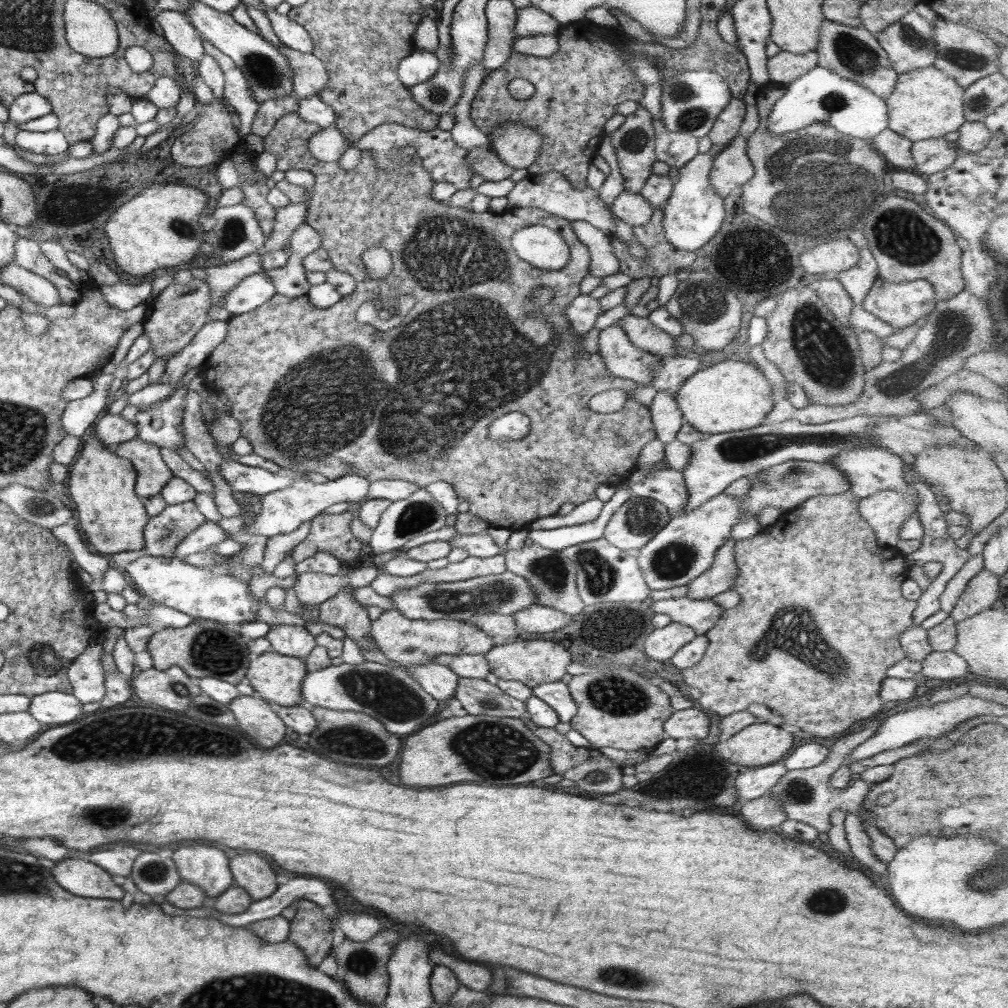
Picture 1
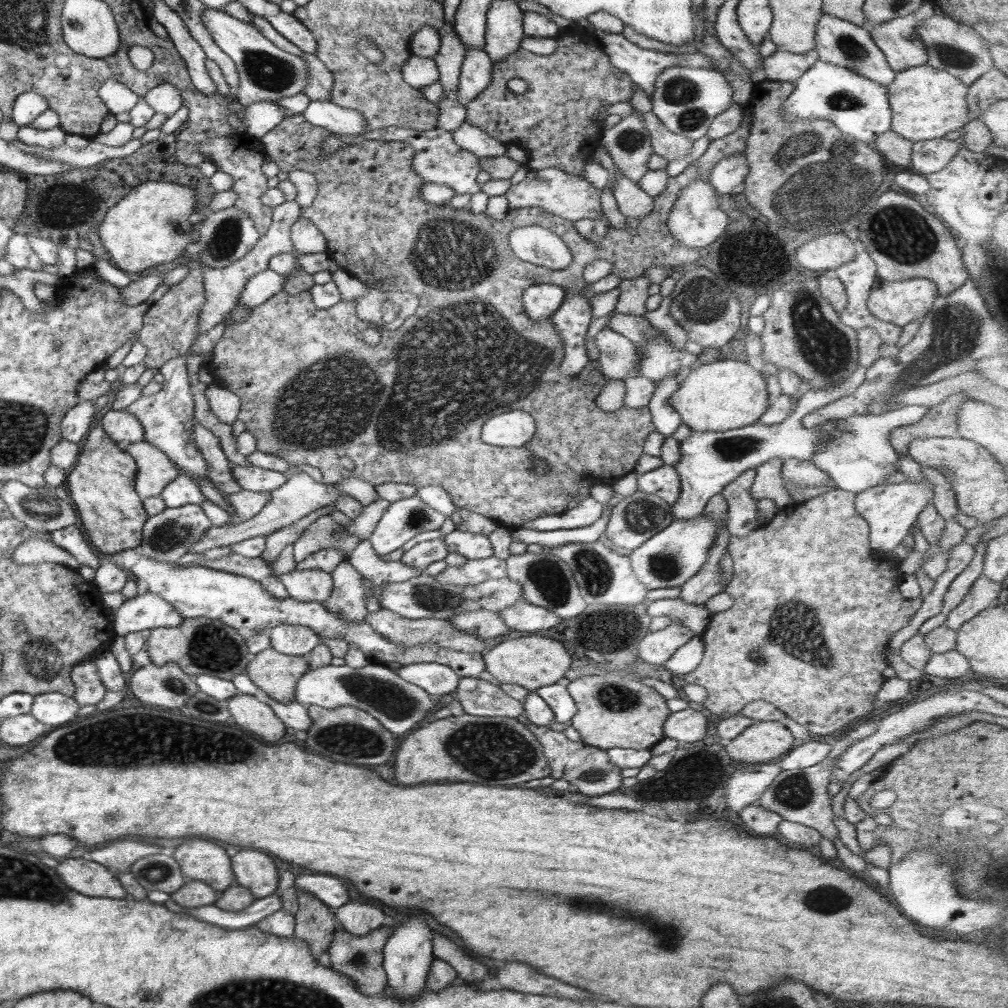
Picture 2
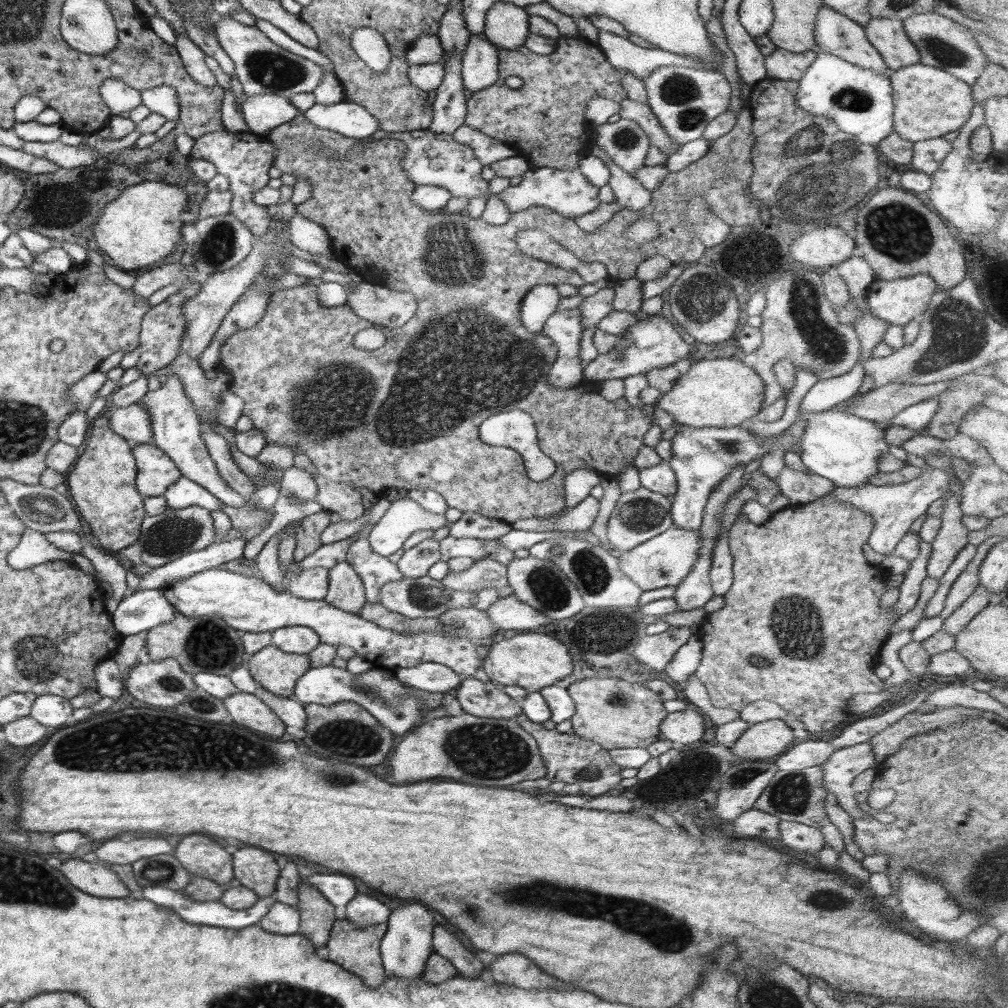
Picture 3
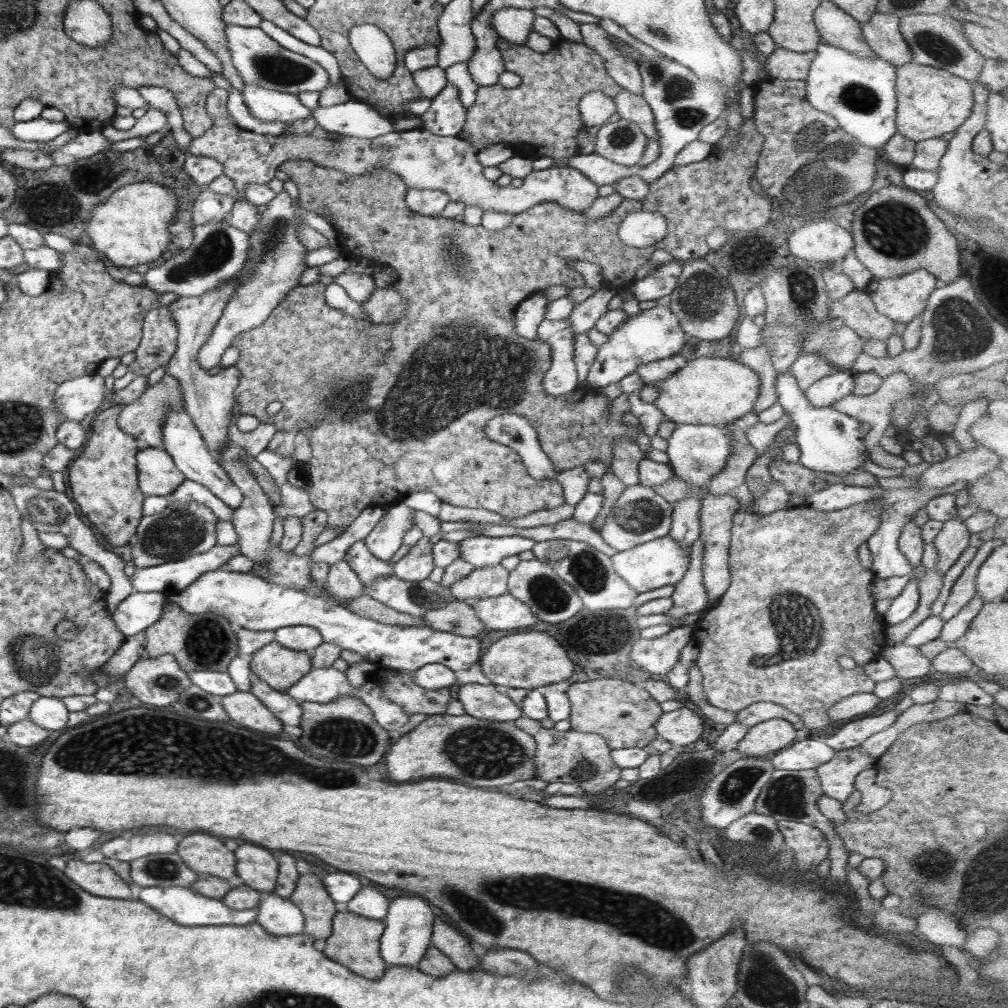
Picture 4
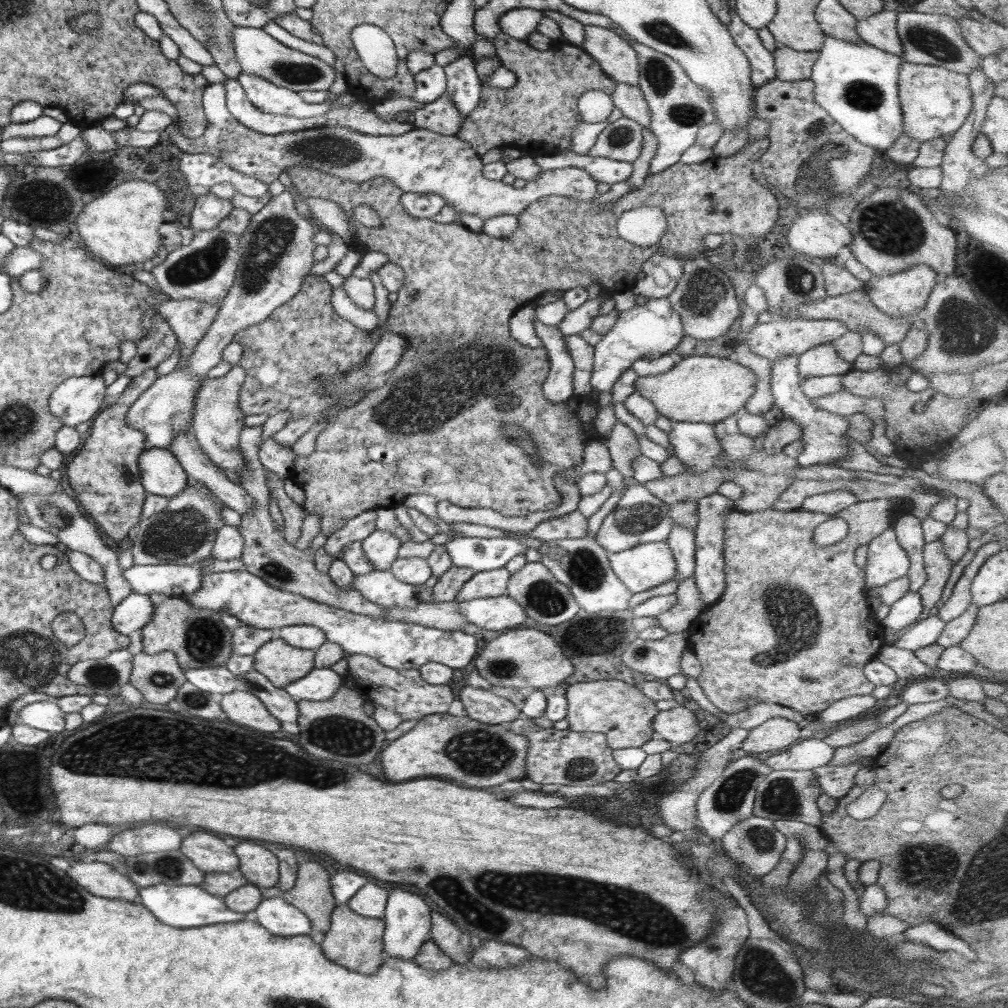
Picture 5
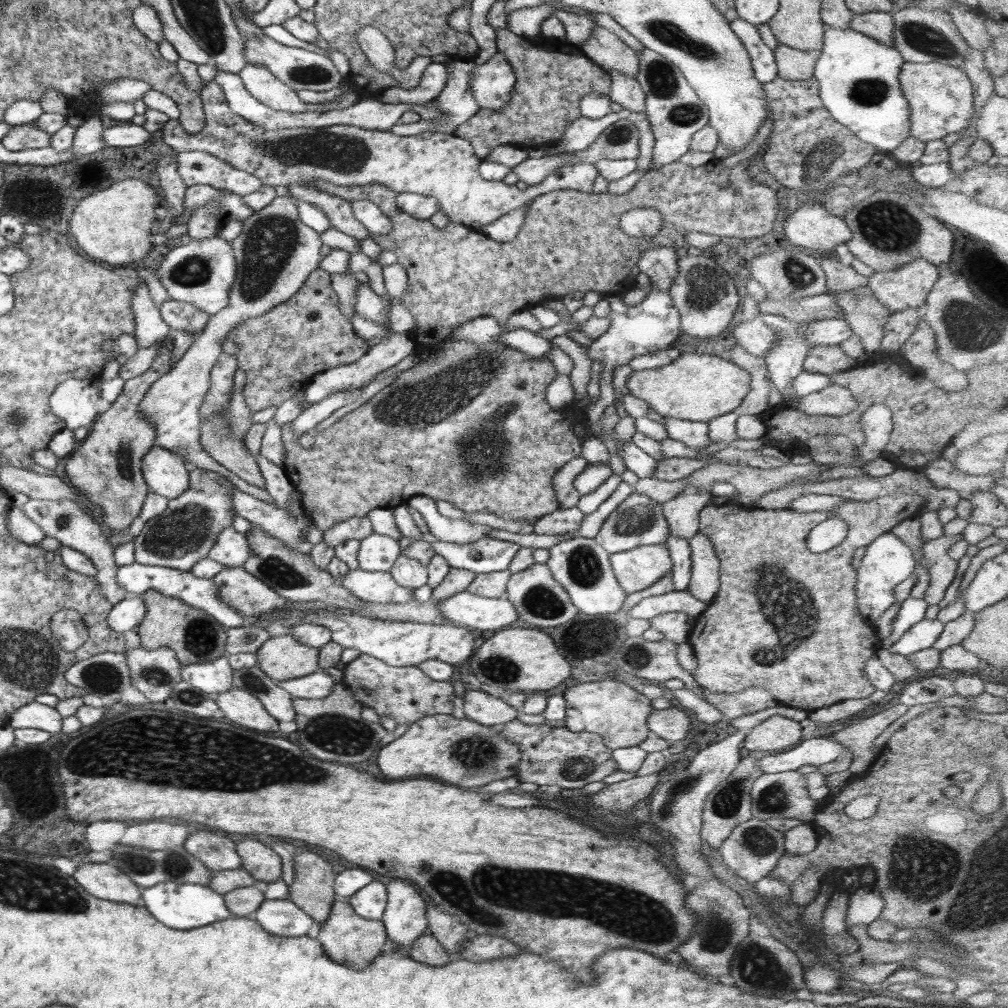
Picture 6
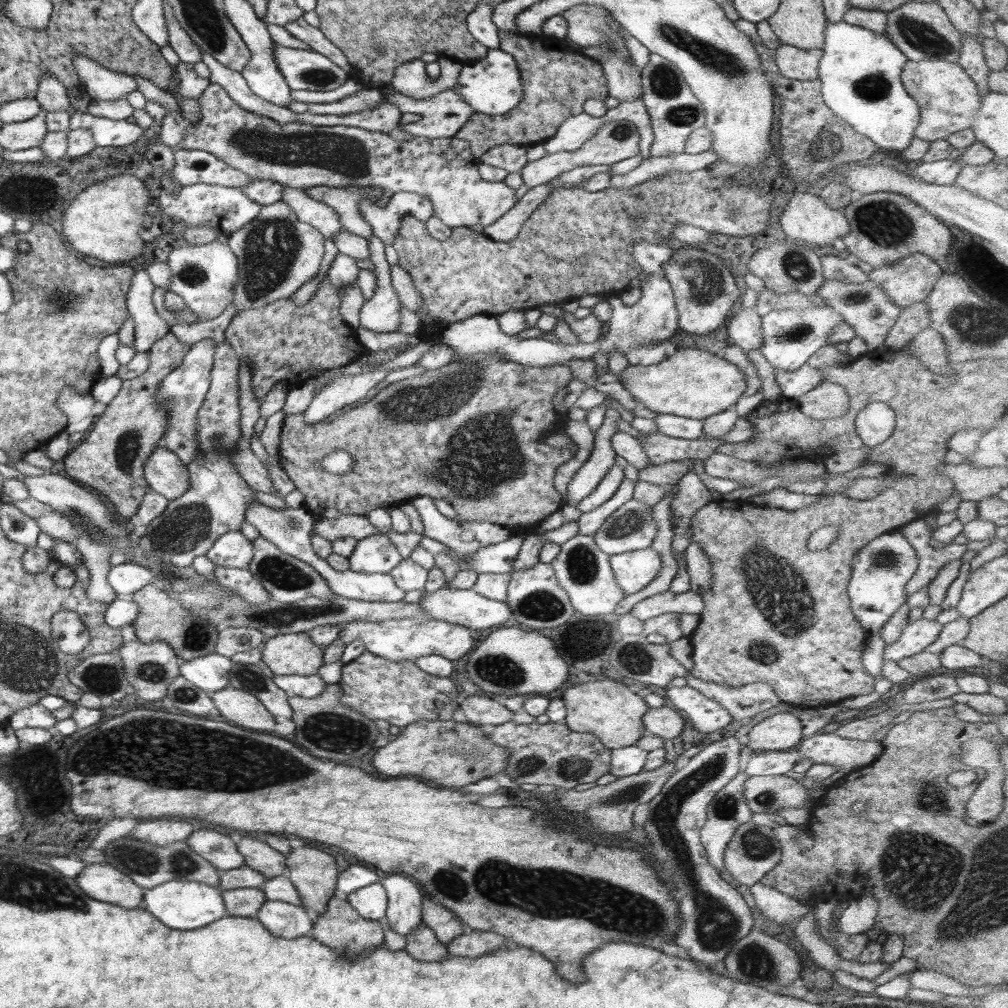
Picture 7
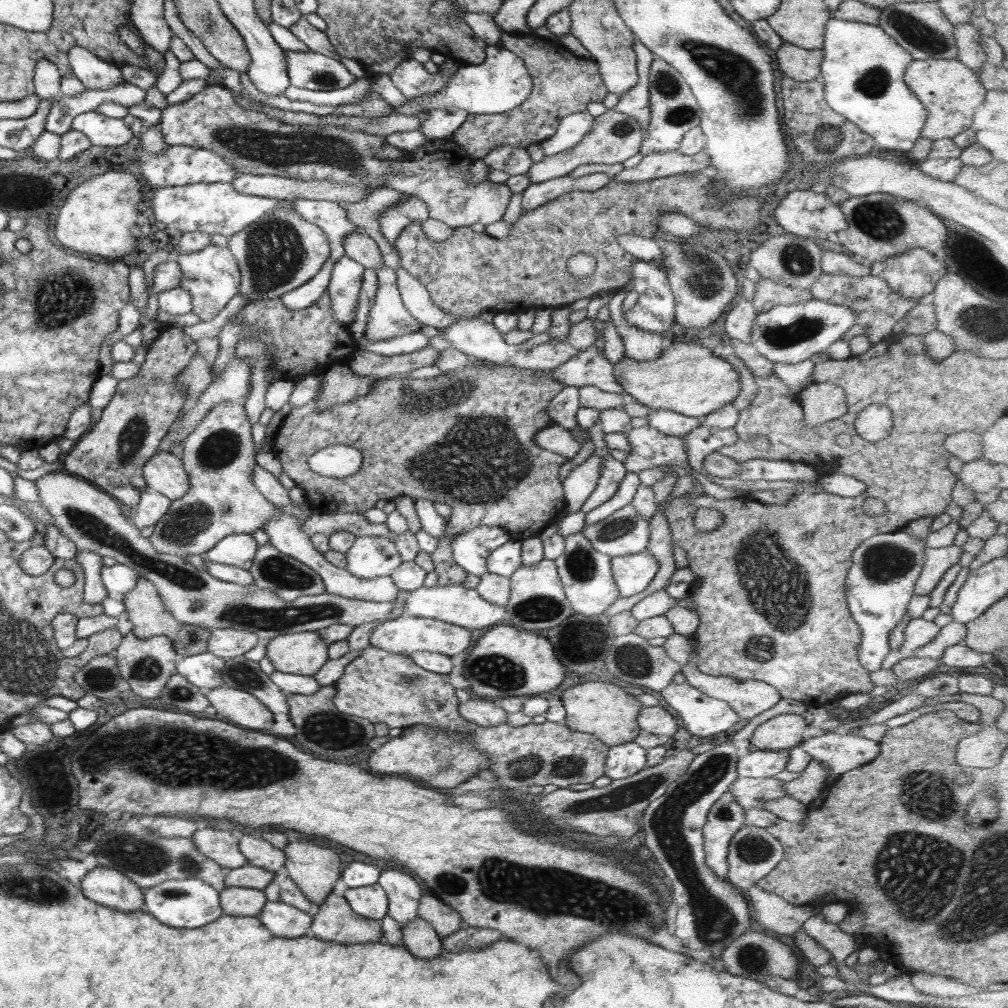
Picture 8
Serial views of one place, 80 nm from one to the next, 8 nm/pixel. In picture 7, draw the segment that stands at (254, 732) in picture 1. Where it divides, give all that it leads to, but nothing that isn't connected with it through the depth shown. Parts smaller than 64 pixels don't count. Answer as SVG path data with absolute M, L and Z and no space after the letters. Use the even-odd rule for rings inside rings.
M230 686L216 692L206 692L224 720L234 722L242 728L254 728L258 732L272 732L275 728L275 716L253 694Z

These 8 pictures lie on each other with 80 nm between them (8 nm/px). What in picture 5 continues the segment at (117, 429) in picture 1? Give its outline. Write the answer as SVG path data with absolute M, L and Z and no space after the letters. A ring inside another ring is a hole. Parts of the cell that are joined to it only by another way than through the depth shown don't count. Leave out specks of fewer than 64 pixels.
M288 190L282 194L273 196L251 219L240 237L239 253L241 256L233 286L229 289L226 298L222 300L218 313L210 325L210 329L202 337L202 341L196 345L194 353L188 359L187 368L179 368L164 376L159 376L144 391L131 406L126 414L126 421L130 427L144 433L145 448L167 449L172 439L180 433L192 432L192 416L194 416L195 396L201 387L201 382L208 377L208 373L222 361L224 349L233 342L234 335L241 330L248 329L251 325L260 325L262 321L272 314L278 306L290 301L302 287L307 274L311 272L315 263L314 251L317 244L313 241L316 229L309 221L302 218L295 207L294 196Z

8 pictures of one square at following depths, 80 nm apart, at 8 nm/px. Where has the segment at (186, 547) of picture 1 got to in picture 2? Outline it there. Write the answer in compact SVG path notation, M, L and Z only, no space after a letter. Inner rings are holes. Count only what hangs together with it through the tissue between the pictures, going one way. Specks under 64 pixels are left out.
M300 470L292 475L288 475L285 484L271 492L268 504L265 504L264 508L256 516L250 518L250 520L230 523L226 526L212 525L209 529L206 529L204 536L200 537L189 548L189 552L204 552L209 548L229 546L230 544L236 544L236 542L242 542L242 540L248 540L248 538L254 538L255 536L268 536L281 528L286 528L293 522L298 522L298 519L302 516L314 512L316 509L332 505L335 500L341 500L341 496L344 494L349 494L361 507L368 506L372 501L380 499L375 487L369 482L357 478L347 478L333 485L323 485L314 481L310 475Z

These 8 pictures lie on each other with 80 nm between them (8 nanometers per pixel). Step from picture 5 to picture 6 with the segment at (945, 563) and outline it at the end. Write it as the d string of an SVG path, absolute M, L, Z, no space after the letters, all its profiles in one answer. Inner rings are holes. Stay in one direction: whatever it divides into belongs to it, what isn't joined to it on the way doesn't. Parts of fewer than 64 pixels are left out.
M964 534L941 537L923 543L923 556L928 560L929 585L925 590L923 599L926 604L938 604L945 597L946 589L950 586L958 562L947 553L948 547L957 540L964 538Z

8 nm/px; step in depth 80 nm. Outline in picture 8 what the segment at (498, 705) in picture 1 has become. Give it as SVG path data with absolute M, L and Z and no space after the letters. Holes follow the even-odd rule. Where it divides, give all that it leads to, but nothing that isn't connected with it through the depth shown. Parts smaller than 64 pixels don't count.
M473 696L466 703L460 703L459 713L468 722L483 728L504 724L507 721L507 712L501 706L496 706L496 703L488 698L478 696Z

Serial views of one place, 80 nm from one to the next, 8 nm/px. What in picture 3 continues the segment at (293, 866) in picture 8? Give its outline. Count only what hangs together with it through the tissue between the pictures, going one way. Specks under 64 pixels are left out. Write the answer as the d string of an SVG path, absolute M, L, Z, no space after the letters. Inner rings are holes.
M302 881L298 891L297 910L300 917L297 933L308 937L316 949L325 946L337 920L334 905L317 888Z

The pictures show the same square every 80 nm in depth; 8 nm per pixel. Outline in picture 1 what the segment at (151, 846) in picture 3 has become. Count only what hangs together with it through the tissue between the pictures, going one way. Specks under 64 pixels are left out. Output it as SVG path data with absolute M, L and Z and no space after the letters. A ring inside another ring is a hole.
M132 846L128 848L122 848L118 852L114 850L104 850L104 852L76 852L76 850L70 850L68 852L68 858L80 858L98 866L101 866L106 872L113 876L129 876L133 867L133 862L137 859L137 856L142 853L140 849L136 849Z

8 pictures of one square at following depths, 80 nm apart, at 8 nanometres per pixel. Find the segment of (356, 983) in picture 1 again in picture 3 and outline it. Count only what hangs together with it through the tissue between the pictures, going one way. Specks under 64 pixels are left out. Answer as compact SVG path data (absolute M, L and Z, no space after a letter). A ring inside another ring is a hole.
M347 918L338 919L333 924L329 941L325 944L329 950L327 959L339 964L344 970L359 976L370 988L377 988L377 986L380 986L388 977L388 973L385 971L381 961L380 952L380 943L386 931L386 923L374 924L372 926L356 926Z

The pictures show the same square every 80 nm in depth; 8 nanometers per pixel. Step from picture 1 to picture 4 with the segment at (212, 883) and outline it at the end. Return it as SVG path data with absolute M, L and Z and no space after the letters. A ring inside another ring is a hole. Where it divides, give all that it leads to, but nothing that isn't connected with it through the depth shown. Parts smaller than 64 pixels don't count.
M189 834L178 843L177 853L198 875L227 880L237 874L236 855L224 845L223 840L216 840L210 834Z

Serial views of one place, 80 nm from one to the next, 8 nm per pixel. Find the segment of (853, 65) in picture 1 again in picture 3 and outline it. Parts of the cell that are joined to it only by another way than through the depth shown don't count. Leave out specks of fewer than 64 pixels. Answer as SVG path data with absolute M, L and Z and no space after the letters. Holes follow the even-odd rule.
M823 5L818 11L814 34L818 50L839 56L846 62L857 64L862 68L879 72L880 75L886 75L886 77L892 76L893 71L886 66L882 55L872 46L872 43L866 36L864 27L850 20L847 16L832 10L829 6Z

